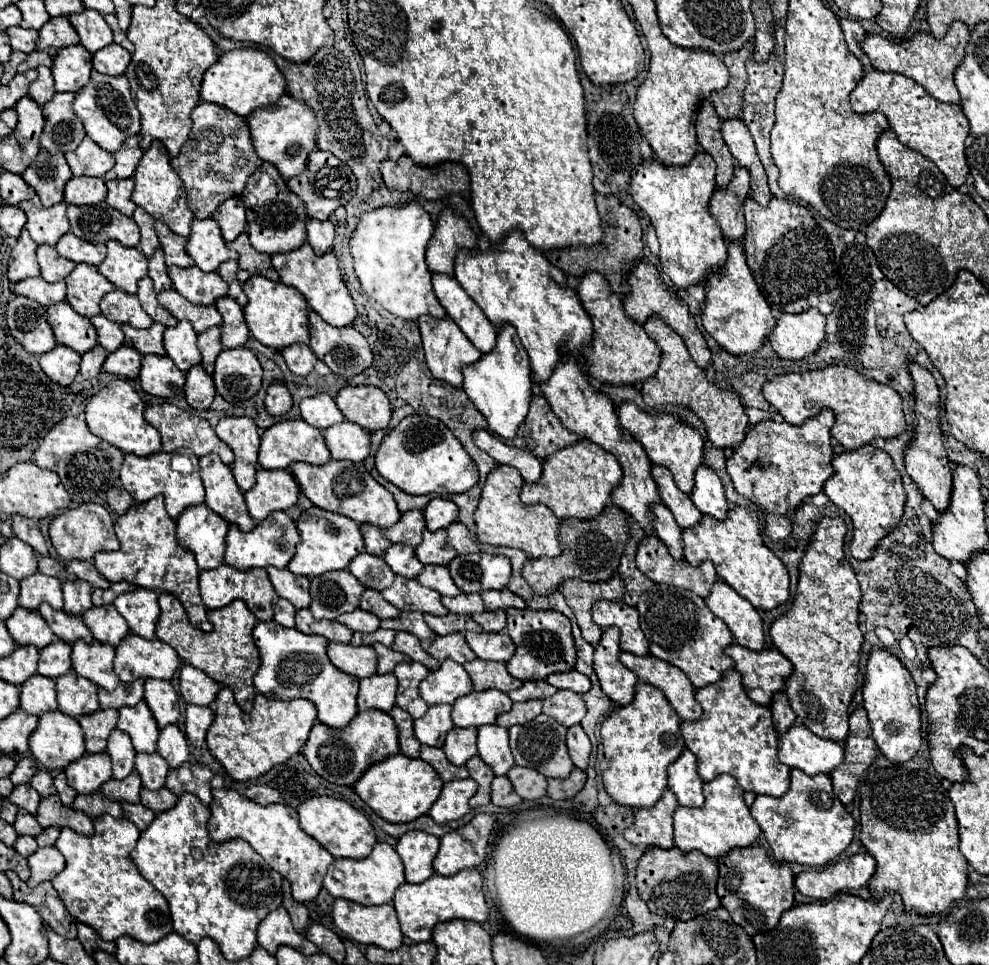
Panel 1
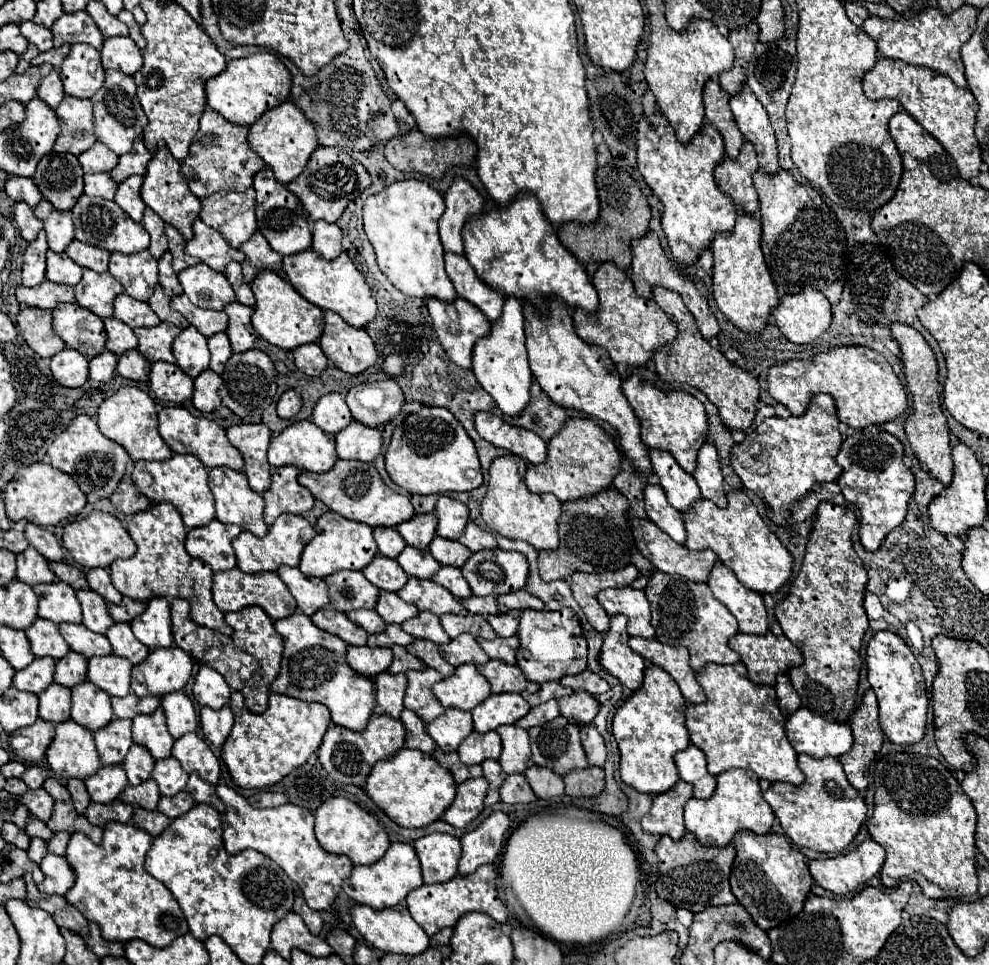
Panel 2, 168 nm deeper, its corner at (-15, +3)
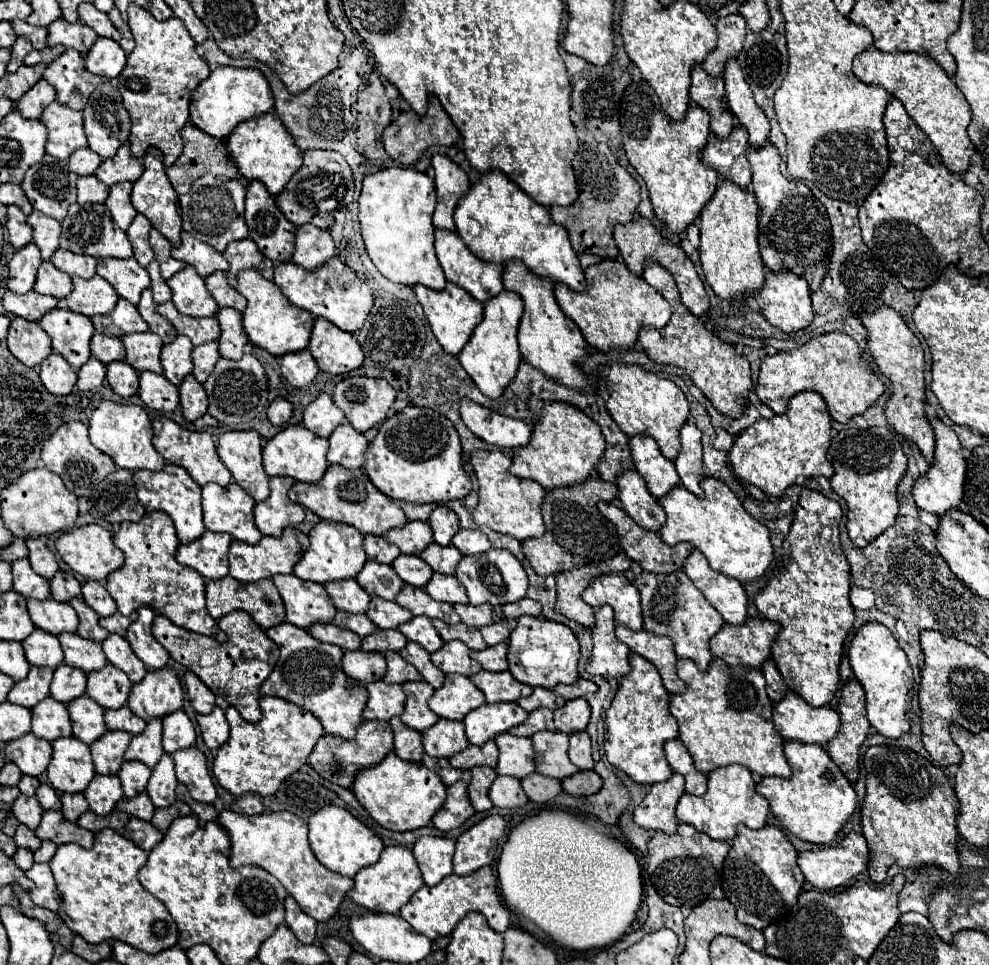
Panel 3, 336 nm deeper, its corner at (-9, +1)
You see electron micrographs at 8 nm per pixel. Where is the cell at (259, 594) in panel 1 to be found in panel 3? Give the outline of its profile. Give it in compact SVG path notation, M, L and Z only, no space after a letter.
M231 575L223 577L223 579L215 579L215 581L207 581L207 589L205 589L205 597L207 597L207 611L209 615L217 621L223 615L231 613L231 611L245 611L253 617L253 621L257 621L257 625L261 629L269 629L273 625L281 625L285 621L285 609L283 609L283 601L281 595L275 587L275 583L271 579L265 581L255 581L255 583L241 583L237 579L233 579Z

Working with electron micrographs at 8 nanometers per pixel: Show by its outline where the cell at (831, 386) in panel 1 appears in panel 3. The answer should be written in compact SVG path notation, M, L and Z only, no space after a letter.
M831 331L813 337L799 349L779 351L761 361L755 387L761 403L771 407L775 413L785 413L789 399L799 391L821 393L829 407L829 415L839 423L847 423L853 415L865 413L885 393L885 385L877 379L869 365L861 361L861 349L855 339L843 331Z

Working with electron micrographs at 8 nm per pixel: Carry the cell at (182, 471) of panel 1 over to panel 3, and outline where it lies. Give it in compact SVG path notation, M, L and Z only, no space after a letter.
M167 463L163 471L147 471L147 469L135 471L133 481L141 505L151 511L165 511L173 519L177 537L183 545L199 539L205 533L205 525L201 519L201 487L187 475L185 469Z

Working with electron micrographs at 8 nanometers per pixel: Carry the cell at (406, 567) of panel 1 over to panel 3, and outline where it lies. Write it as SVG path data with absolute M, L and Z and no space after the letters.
M399 555L391 567L395 569L395 573L407 583L407 585L415 585L415 587L425 587L433 575L431 567L413 555Z

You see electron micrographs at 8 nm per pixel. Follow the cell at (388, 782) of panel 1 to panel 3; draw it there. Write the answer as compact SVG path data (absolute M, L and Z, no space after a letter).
M389 753L377 767L363 769L355 783L353 793L357 801L367 809L367 813L385 829L391 831L413 831L427 827L435 811L445 803L445 785L421 763L409 763L399 759L395 753Z

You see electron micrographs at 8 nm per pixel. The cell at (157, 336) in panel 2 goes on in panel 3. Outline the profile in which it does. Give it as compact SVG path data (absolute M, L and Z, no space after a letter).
M131 333L125 335L123 339L125 351L127 351L127 363L133 365L135 371L153 371L153 373L163 373L161 367L161 349L163 343L155 333Z

